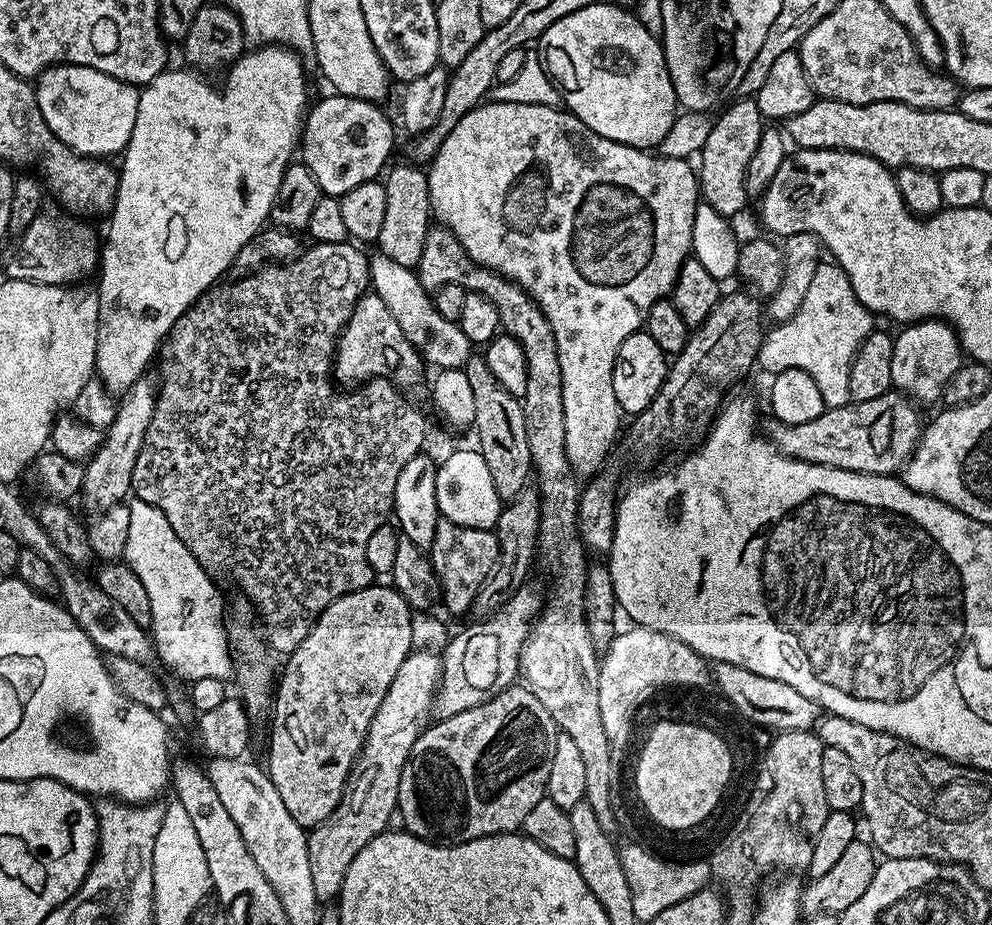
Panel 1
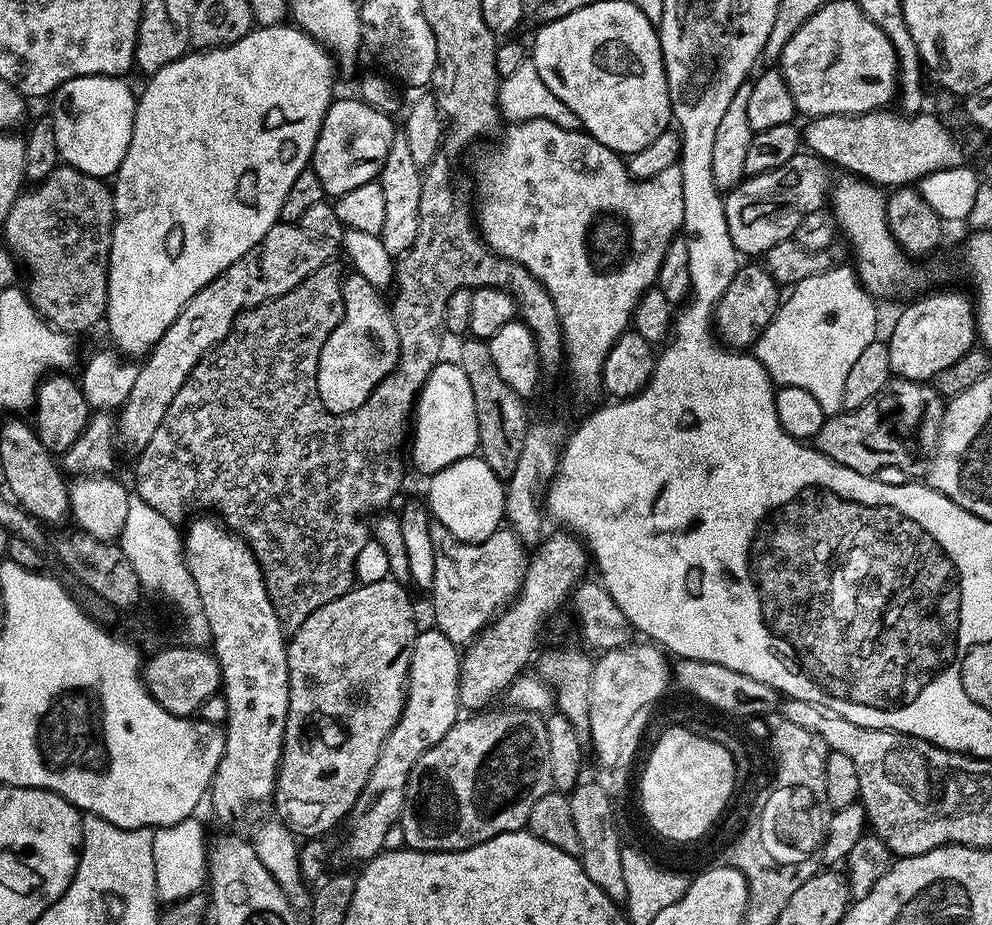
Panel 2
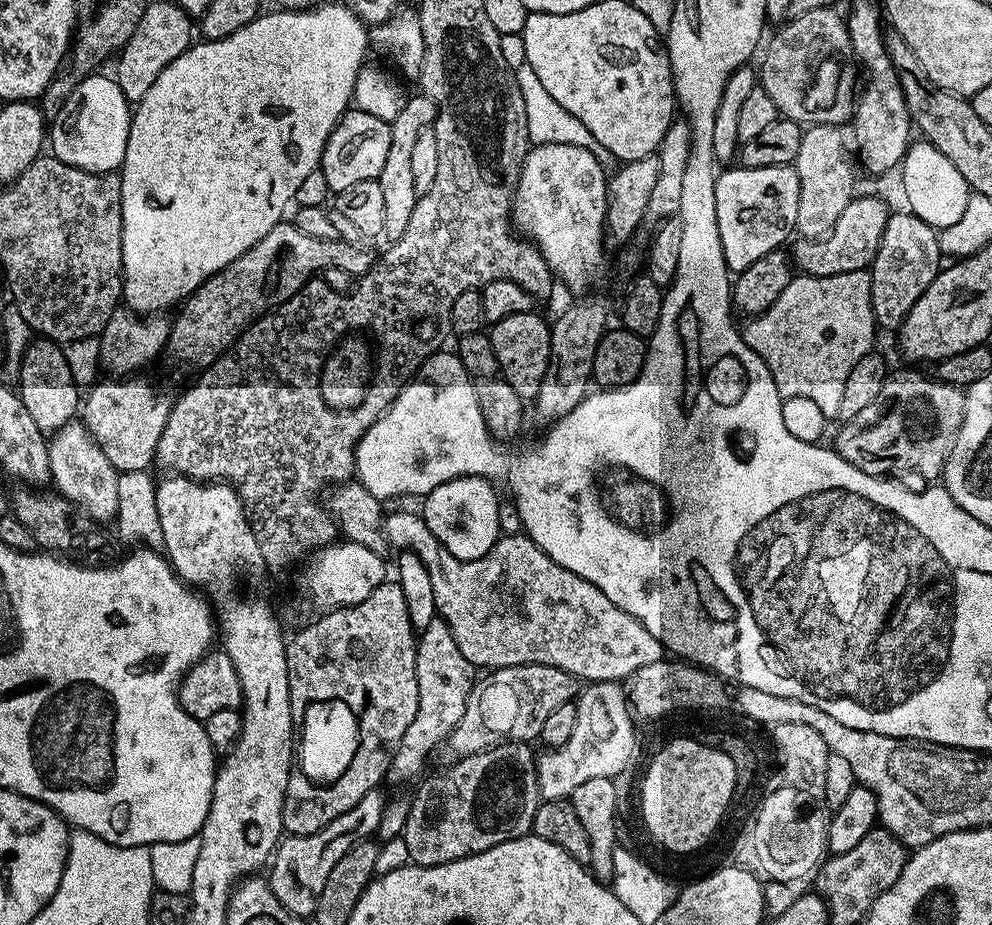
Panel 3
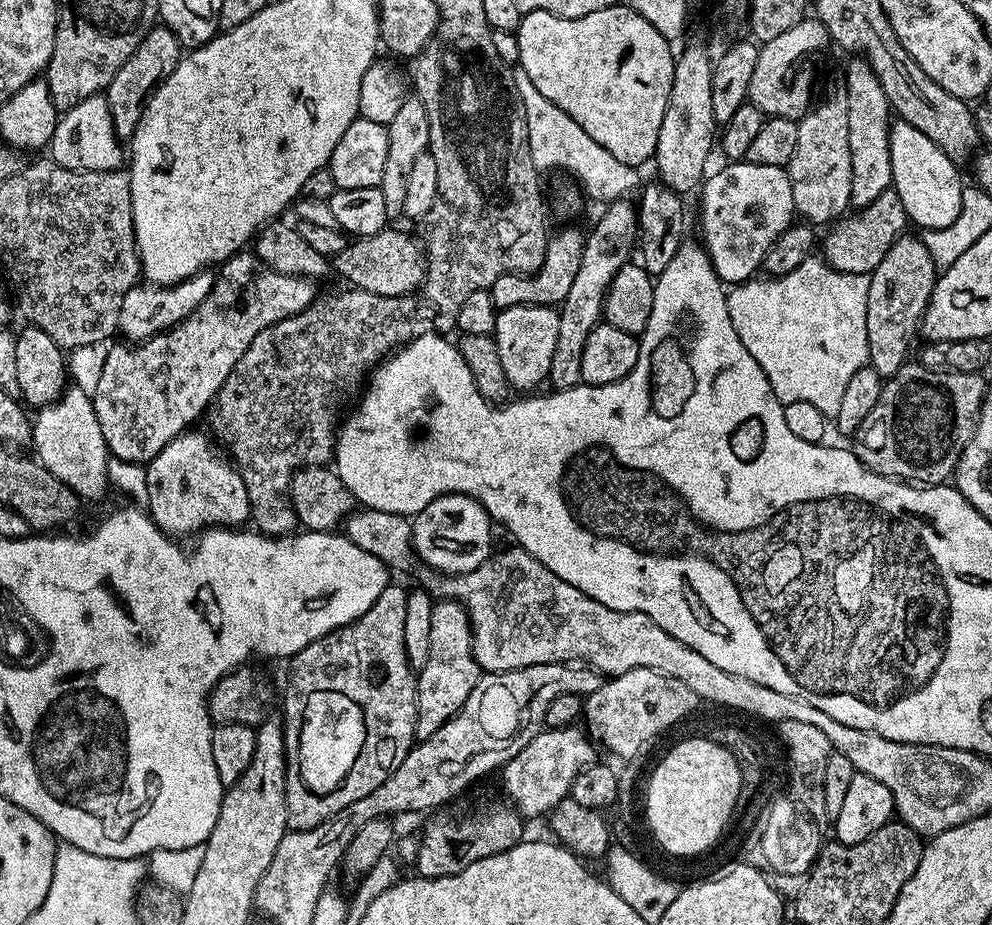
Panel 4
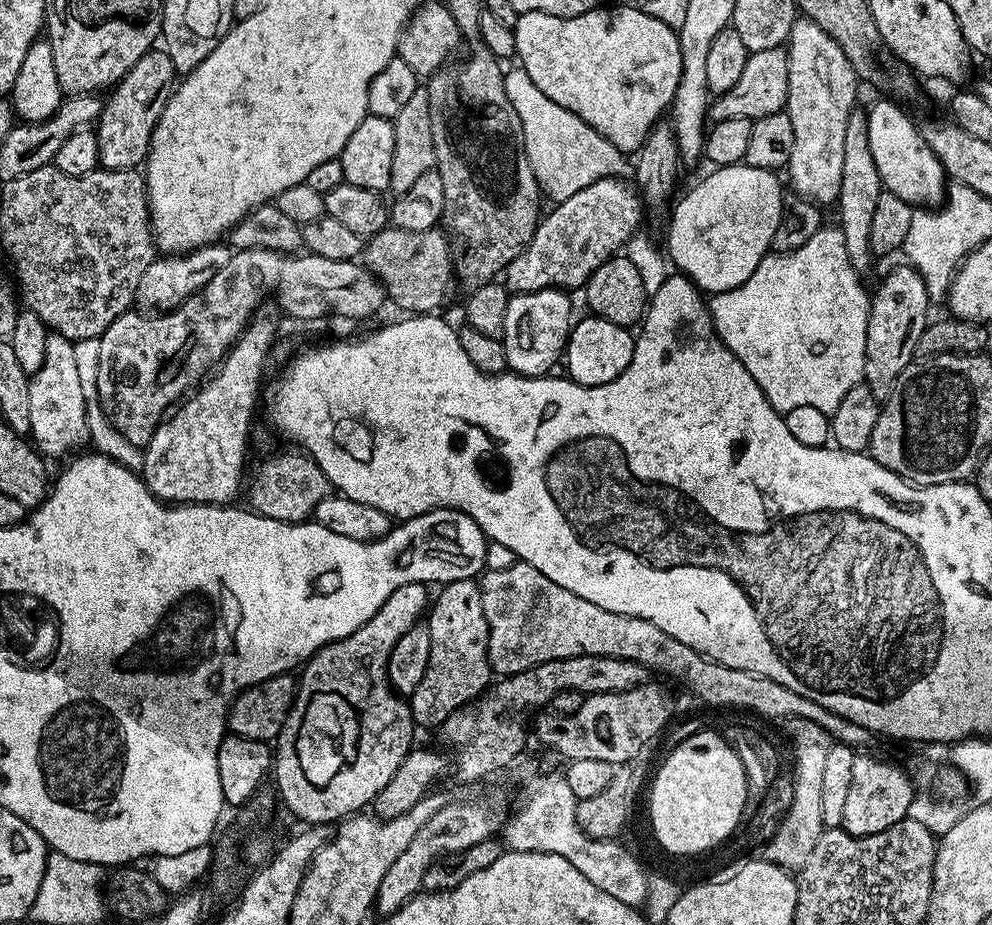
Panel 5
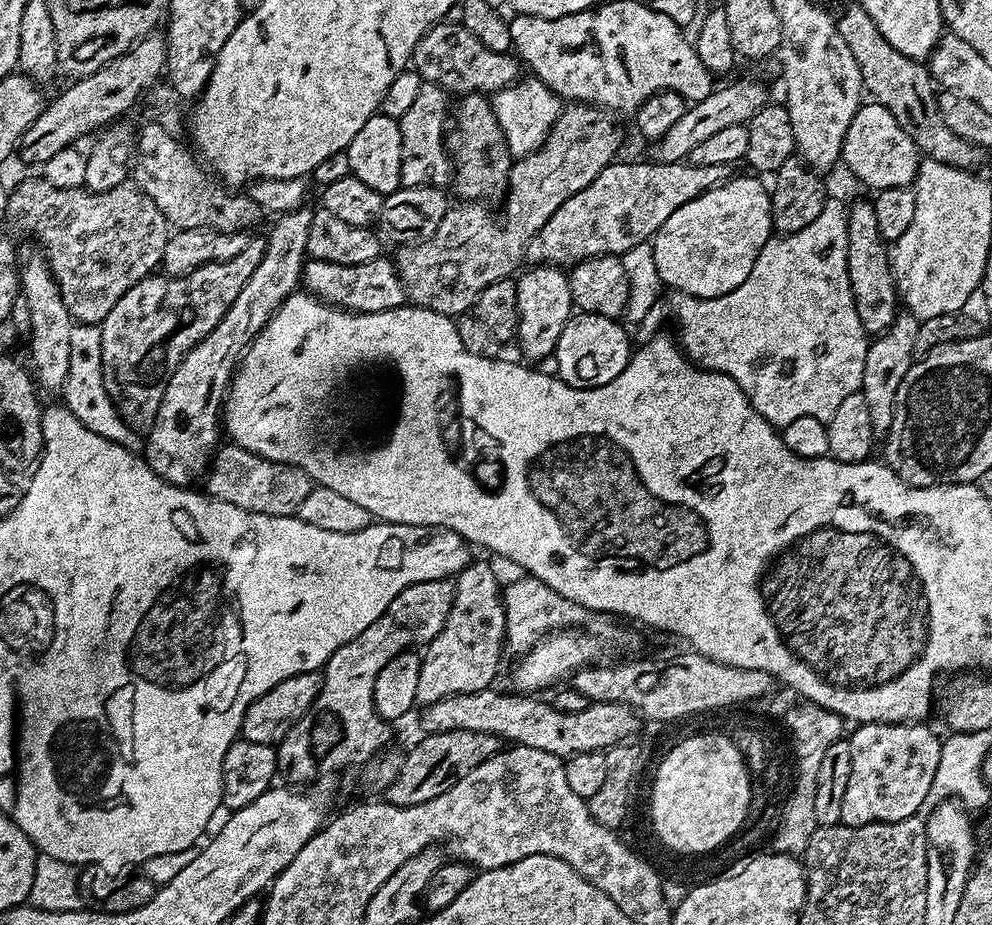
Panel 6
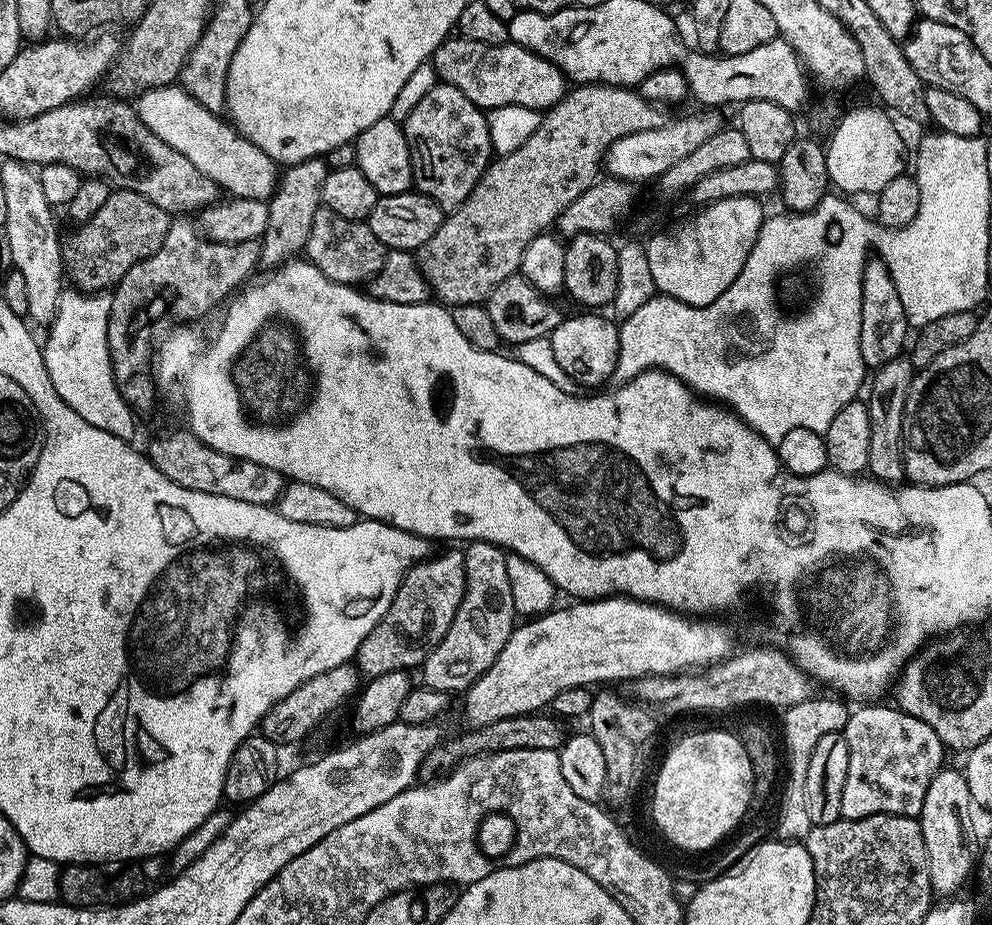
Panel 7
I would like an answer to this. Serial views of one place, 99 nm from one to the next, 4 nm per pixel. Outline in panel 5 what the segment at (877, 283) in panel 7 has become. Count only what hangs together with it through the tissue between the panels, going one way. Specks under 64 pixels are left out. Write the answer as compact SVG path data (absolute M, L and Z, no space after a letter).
M853 110L850 122L846 122L846 143L842 150L842 190L838 190L834 208L835 211L840 211L838 227L842 230L842 238L846 242L850 266L857 274L864 274L871 266L872 260L874 261L870 246L870 225L874 223L874 210L884 191L886 189L878 174L878 166L874 166L874 154L870 154L867 111Z

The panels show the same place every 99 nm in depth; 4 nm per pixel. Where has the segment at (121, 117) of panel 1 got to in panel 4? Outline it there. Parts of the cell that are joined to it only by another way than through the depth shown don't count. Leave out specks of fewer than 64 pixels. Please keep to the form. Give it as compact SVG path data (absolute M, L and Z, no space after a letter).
M97 94L78 102L78 106L67 109L57 119L50 145L50 159L63 168L79 172L111 172L121 167L120 148L122 144L116 138L108 101Z

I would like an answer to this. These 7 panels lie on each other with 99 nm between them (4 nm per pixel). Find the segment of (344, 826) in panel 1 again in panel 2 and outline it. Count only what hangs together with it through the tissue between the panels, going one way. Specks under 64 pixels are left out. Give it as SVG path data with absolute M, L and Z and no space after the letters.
M428 626L425 632L424 629L417 631L410 658L408 687L404 693L404 709L378 754L378 762L374 762L374 770L362 794L346 817L348 833L340 848L342 859L367 862L385 851L387 844L384 843L388 835L394 832L402 814L406 782L410 778L410 770L414 770L414 762L418 762L418 758L422 758L430 746L442 742L442 738L446 738L461 715L461 655L458 645L450 642L450 638L446 638L446 634L442 634L436 627Z

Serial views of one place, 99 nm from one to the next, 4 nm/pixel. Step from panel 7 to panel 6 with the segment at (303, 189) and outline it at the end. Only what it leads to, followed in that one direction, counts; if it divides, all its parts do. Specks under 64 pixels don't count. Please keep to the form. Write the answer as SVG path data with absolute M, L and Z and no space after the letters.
M305 206L288 212L285 216L277 216L271 221L272 229L264 240L262 262L258 262L254 274L250 274L246 286L242 286L238 298L234 298L230 310L226 310L222 322L218 322L218 326L214 326L214 330L210 330L210 334L206 334L202 342L194 345L182 358L178 370L174 370L166 386L166 394L162 394L162 402L158 406L154 426L146 433L142 453L150 470L154 470L154 474L158 474L166 482L192 486L199 476L201 479L207 473L210 461L222 440L222 409L228 395L228 387L232 384L232 373L235 372L240 357L250 347L253 338L264 329L266 322L270 322L270 318L282 306L282 302L286 302L286 298L301 287L304 265L308 256L306 237L310 235L312 214L313 209Z

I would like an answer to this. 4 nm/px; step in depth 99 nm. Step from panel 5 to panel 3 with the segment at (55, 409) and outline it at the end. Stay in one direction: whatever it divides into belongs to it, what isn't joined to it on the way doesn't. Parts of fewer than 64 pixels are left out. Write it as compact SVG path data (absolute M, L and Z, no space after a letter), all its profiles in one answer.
M81 421L67 423L49 437L48 453L53 487L81 512L97 522L111 521L118 508L118 476L106 454L92 440Z

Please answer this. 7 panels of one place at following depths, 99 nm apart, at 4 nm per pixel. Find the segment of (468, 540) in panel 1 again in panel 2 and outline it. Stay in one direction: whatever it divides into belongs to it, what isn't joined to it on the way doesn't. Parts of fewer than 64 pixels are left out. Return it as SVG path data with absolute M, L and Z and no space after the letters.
M435 522L430 526L430 538L434 542L434 582L430 589L432 612L436 615L434 627L450 642L458 646L467 646L515 600L520 593L524 575L528 570L530 552L526 545L508 526L501 526L490 538L477 544L467 544L456 540L446 530L446 526Z

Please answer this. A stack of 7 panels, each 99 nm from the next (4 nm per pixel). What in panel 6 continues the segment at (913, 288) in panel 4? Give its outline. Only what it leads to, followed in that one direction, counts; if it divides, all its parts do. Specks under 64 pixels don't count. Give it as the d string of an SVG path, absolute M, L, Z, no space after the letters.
M901 311L887 332L873 339L868 346L863 364L861 392L869 407L871 428L878 436L887 435L893 424L897 392L902 379L916 358L917 330L919 319L909 311Z

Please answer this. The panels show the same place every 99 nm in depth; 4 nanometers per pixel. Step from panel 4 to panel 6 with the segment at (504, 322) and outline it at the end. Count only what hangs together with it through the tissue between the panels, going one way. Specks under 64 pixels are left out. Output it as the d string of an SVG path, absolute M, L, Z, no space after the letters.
M532 266L519 273L516 280L518 294L518 326L516 327L515 343L520 344L520 352L525 361L543 362L555 353L558 337L562 335L562 326L574 314L574 305L568 272L560 266Z

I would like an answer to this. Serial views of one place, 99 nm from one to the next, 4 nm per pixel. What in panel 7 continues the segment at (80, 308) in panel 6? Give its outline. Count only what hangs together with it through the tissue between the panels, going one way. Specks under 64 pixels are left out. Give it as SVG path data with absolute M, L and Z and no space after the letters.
M123 190L109 191L102 210L94 214L86 223L79 225L75 229L76 233L72 237L65 239L62 244L64 253L64 270L69 281L72 280L77 289L83 290L88 294L100 294L105 290L115 289L120 279L138 262L150 258L158 246L166 238L166 230L170 223L169 213L162 211L154 202L150 202L140 192L125 192Z

